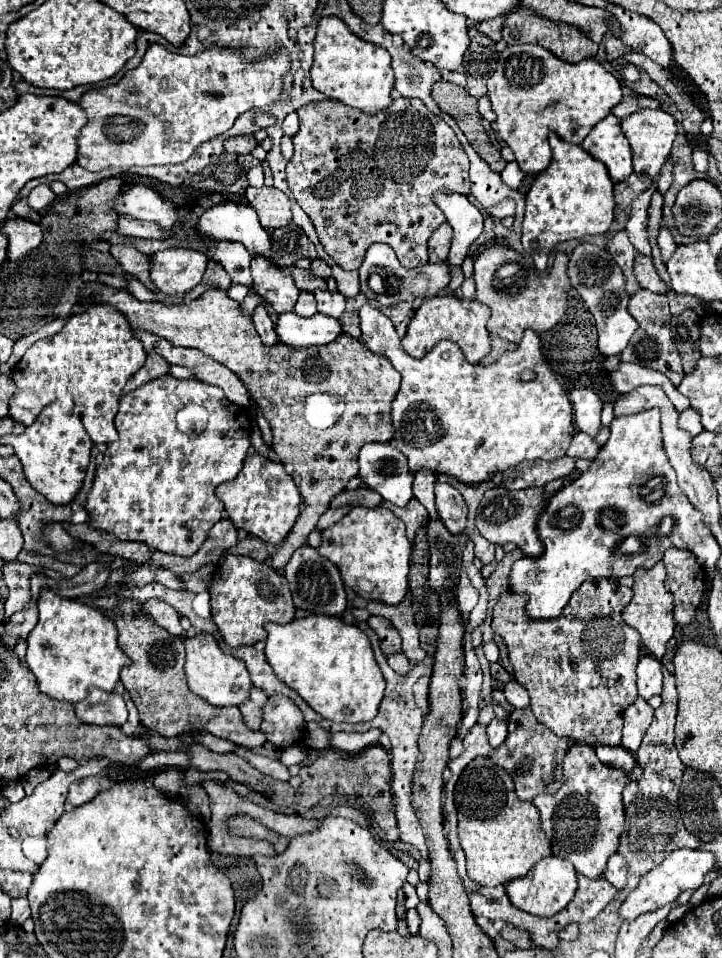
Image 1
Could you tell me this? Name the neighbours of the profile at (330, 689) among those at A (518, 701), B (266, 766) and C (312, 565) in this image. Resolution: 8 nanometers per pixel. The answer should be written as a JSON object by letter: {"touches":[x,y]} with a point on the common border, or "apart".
{"A":"apart","B":"apart","C":{"touches":[325,615]}}

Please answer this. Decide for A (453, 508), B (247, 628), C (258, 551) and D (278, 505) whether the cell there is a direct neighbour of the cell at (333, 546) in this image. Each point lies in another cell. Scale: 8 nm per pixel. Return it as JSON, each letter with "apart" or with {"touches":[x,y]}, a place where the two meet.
{"A":"apart","B":"apart","C":"apart","D":"apart"}

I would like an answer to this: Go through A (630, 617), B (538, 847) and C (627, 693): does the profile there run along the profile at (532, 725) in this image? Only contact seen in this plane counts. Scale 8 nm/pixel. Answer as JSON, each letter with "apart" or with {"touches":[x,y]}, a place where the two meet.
{"A":"apart","B":{"touches":[511,779]},"C":{"touches":[548,727]}}

